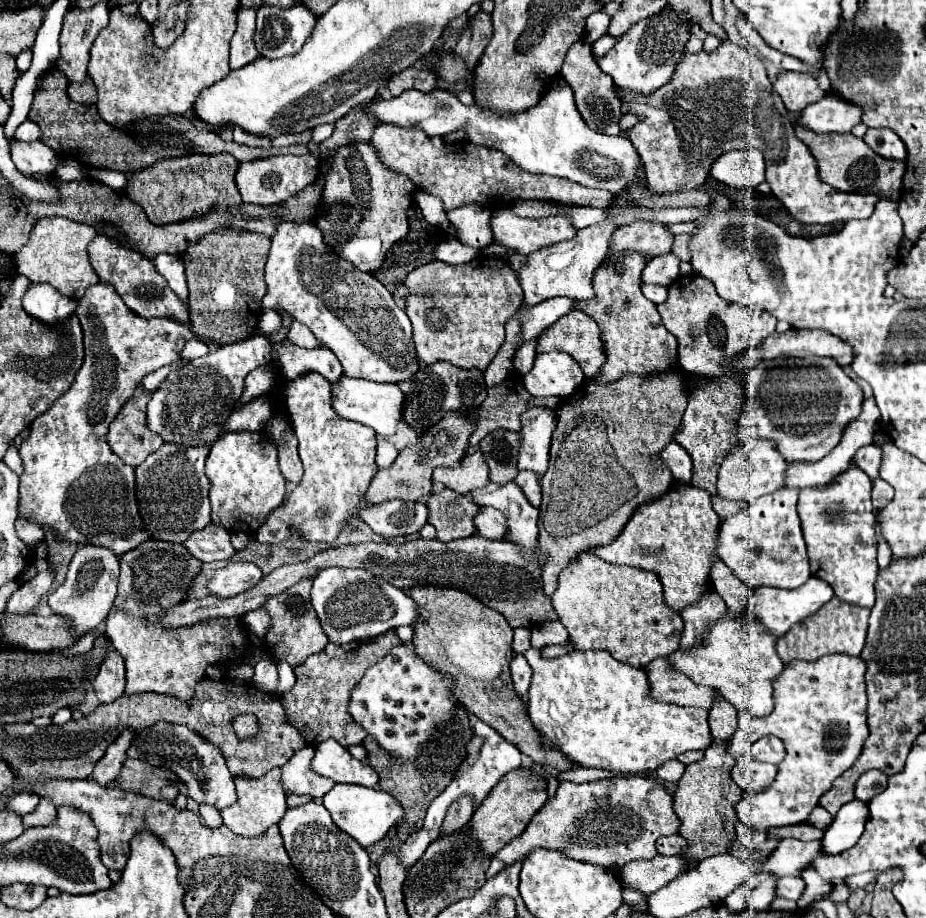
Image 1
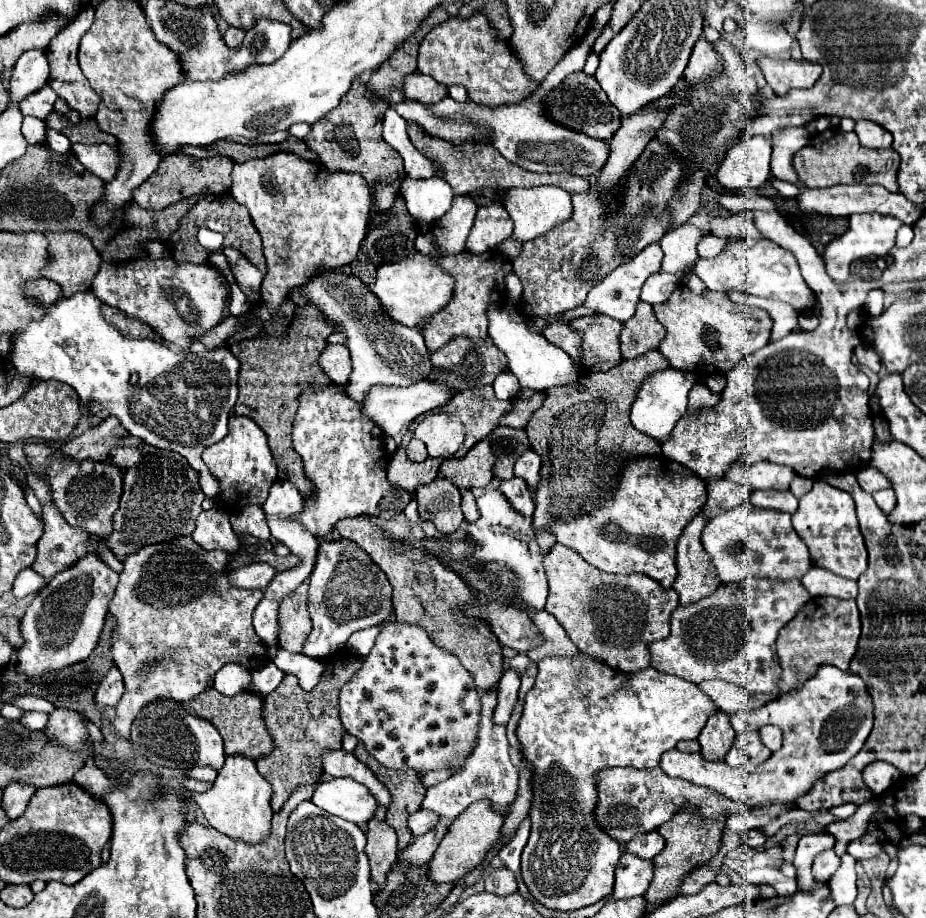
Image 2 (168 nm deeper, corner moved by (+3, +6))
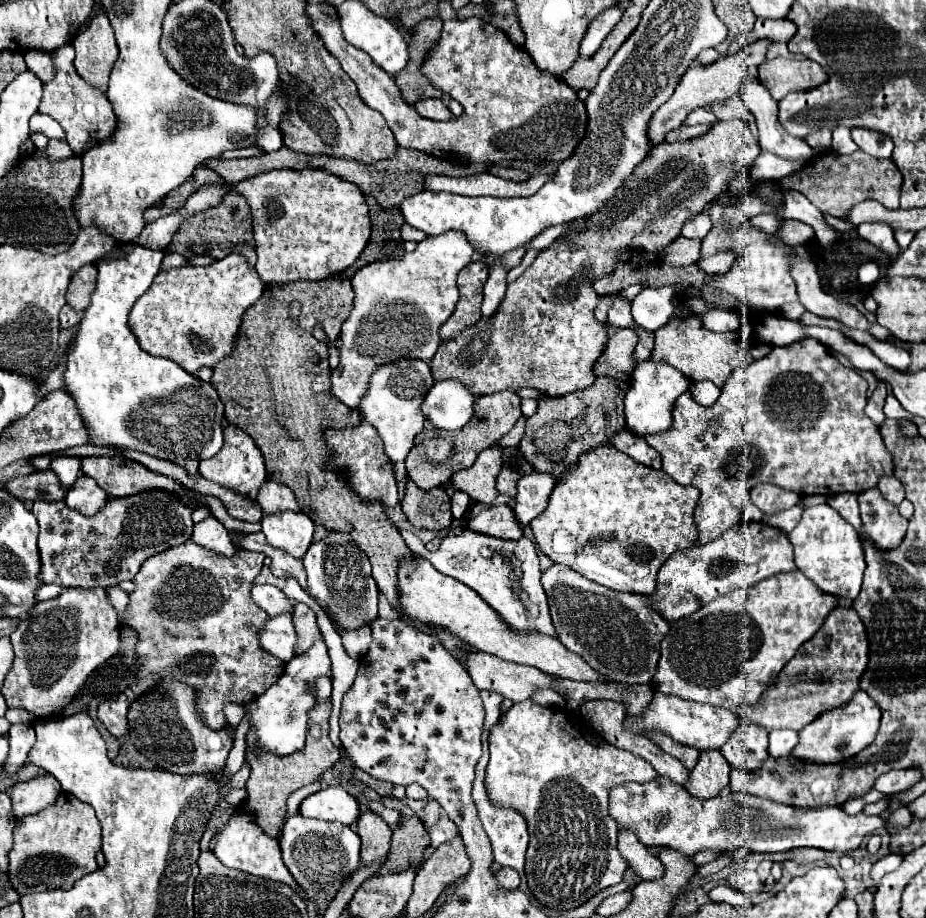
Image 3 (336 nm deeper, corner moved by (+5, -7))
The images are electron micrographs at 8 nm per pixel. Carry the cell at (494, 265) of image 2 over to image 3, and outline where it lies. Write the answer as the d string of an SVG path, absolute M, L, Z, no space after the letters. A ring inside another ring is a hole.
M473 261L465 265L459 273L459 303L447 323L441 327L441 339L447 341L461 333L461 329L477 323L481 319L481 303L483 303L483 285L487 281L487 269L483 261Z

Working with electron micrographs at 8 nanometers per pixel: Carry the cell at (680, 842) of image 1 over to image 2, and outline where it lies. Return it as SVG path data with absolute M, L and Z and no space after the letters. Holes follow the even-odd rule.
M655 830L655 832L645 834L645 836L635 836L635 840L631 840L625 848L631 850L631 854L635 854L635 856L653 858L665 848L665 838Z

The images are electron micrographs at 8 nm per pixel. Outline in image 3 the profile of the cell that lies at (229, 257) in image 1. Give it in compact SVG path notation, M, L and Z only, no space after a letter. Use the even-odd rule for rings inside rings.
M231 191L217 207L199 213L197 217L191 217L189 221L185 221L181 225L181 229L175 233L171 245L167 251L177 251L183 257L191 257L191 255L211 255L215 259L225 257L227 253L241 253L247 257L249 267L255 267L255 241L253 241L253 227L251 227L251 209L249 203L245 203L245 197L237 191ZM193 231L197 235L197 239L201 241L193 241Z

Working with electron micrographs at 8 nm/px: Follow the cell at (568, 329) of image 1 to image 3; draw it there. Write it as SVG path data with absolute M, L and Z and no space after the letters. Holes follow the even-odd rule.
M607 327L609 343L603 355L597 359L595 375L609 375L621 381L631 379L631 373L635 369L635 357L633 351L639 343L639 335L635 329L621 329L621 327Z

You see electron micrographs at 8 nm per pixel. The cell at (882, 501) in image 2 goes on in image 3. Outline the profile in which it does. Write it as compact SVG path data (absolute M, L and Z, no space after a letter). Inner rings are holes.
M869 489L857 495L857 499L863 521L863 537L869 539L877 549L895 549L905 537L907 519L897 513L897 507L889 503L879 489Z

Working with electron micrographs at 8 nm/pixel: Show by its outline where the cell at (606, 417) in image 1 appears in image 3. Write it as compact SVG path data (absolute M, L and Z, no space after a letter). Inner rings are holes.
M597 377L595 383L587 389L567 393L559 399L543 397L539 401L537 413L527 419L523 439L519 449L525 459L533 465L535 471L553 473L559 481L569 465L577 463L577 457L589 449L595 449L601 443L607 443L609 435L623 429L623 397L629 389L629 383L613 377Z

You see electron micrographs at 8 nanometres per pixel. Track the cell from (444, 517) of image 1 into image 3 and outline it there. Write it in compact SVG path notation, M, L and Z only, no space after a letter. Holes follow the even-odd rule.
M411 479L405 481L405 495L401 499L401 509L409 523L423 529L445 529L451 525L451 499L443 487L433 487L429 491L419 489Z

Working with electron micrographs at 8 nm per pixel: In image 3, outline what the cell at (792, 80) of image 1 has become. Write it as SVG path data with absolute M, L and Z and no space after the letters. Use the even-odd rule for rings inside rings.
M771 59L759 65L759 77L769 93L781 101L787 93L807 91L823 85L829 77L823 67L811 59Z

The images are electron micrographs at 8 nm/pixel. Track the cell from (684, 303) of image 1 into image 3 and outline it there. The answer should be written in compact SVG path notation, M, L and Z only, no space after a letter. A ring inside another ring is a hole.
M699 315L689 317L689 321L669 321L669 325L665 325L665 329L659 329L655 333L653 357L673 365L675 369L679 369L691 383L709 379L717 387L723 387L727 377L735 369L747 367L753 361L751 355L739 347L739 343L735 341L733 333L707 331L703 327Z

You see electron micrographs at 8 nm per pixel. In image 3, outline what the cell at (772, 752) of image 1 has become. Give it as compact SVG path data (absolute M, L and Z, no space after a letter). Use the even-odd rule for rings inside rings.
M773 729L769 731L769 755L781 757L789 755L789 751L799 743L797 731L793 729Z

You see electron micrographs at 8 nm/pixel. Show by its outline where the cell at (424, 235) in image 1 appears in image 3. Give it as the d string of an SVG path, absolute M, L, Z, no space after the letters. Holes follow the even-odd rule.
M367 197L367 205L369 205L369 215L371 215L371 239L369 239L369 245L363 249L361 257L349 269L345 269L345 273L341 273L347 279L351 279L355 271L367 263L395 259L405 253L403 239L399 233L401 225L405 223L401 211L381 209L381 205L373 201L373 197Z

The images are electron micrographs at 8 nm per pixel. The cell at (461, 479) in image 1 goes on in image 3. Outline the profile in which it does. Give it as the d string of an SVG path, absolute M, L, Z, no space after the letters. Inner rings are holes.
M493 445L481 451L477 461L463 471L457 471L451 479L453 487L465 491L473 501L491 505L495 495L495 479L501 471L501 447Z

